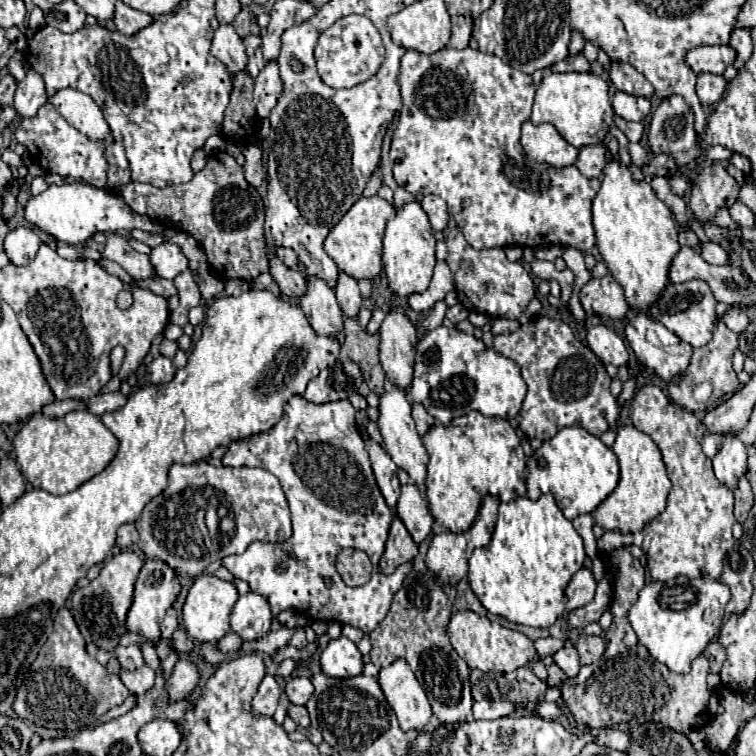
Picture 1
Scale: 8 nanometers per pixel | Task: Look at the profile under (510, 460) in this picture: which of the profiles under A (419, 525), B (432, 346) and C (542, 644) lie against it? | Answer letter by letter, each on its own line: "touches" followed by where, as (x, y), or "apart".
A: touches (428, 508)
B: touches (476, 411)
C: apart

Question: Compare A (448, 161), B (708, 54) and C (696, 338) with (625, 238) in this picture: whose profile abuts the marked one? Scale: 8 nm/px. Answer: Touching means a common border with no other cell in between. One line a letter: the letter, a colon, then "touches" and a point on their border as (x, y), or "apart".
A: touches (591, 214)
B: apart
C: touches (658, 298)

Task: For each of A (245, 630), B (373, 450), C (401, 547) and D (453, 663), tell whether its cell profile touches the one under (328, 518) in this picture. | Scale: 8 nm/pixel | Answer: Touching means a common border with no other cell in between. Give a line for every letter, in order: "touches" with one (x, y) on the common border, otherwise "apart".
A: touches (265, 598)
B: touches (375, 479)
C: touches (384, 547)
D: touches (384, 616)

